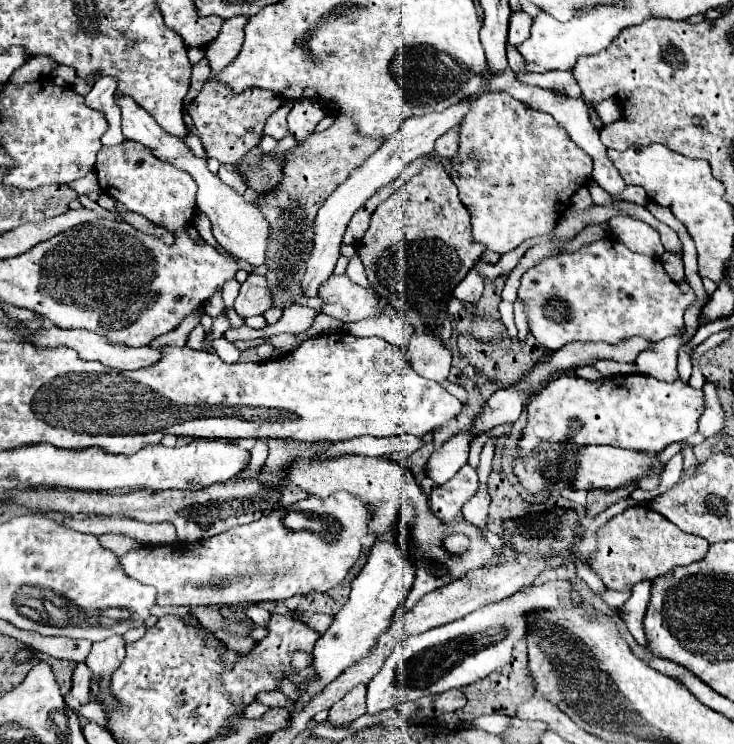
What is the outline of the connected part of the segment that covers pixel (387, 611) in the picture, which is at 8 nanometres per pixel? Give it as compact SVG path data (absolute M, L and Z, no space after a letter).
M376 536L366 566L362 568L358 578L352 582L352 592L346 606L336 614L334 624L314 644L314 668L318 672L318 678L314 682L298 686L304 690L304 696L296 702L296 708L312 700L320 690L324 690L324 686L328 686L348 666L352 666L352 662L368 654L368 650L376 644L376 638L380 638L380 634L388 630L394 610L402 604L406 594L410 592L414 584L414 572L416 568L410 562L404 546Z

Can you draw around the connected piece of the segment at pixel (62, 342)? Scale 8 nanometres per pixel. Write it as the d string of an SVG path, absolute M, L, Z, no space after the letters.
M50 326L50 328L42 328L38 332L24 330L24 334L32 334L36 346L68 346L68 348L74 348L80 354L80 358L84 358L84 360L98 360L104 366L118 368L118 370L140 370L140 368L148 368L148 366L154 366L162 358L162 350L160 348L158 350L148 348L148 346L128 348L124 344L116 344L116 342L112 342L112 340L108 340L108 338L96 334L96 332L88 332L88 330L62 330L62 328Z

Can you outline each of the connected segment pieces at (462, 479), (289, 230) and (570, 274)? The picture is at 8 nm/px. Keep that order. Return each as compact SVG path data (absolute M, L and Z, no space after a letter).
M466 464L462 474L448 480L444 486L438 486L430 494L430 510L432 514L442 522L450 524L460 514L460 508L464 502L468 502L478 490L478 476L476 472Z
M340 114L328 130L322 134L312 134L306 140L306 146L302 146L302 156L286 162L282 184L272 194L266 194L262 202L258 202L262 214L272 226L272 240L266 262L270 272L266 278L274 292L274 306L286 308L292 304L294 296L302 296L300 274L304 274L304 262L308 258L308 250L312 250L312 222L316 212L326 202L326 198L348 178L348 174L360 166L368 154L378 150L378 146L382 146L380 138L362 136L352 118Z
M606 238L606 242L594 242L572 254L548 258L528 270L522 276L518 290L520 300L526 302L530 332L548 350L560 350L570 342L608 342L616 344L630 336L652 338L652 342L678 334L684 326L684 310L694 302L694 292L682 294L676 282L664 272L662 262L636 252L630 252L624 244Z

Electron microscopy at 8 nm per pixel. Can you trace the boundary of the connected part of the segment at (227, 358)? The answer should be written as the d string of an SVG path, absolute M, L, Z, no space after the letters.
M216 338L210 342L210 346L214 348L214 352L224 360L224 362L236 362L240 358L240 350L228 342L226 338Z

